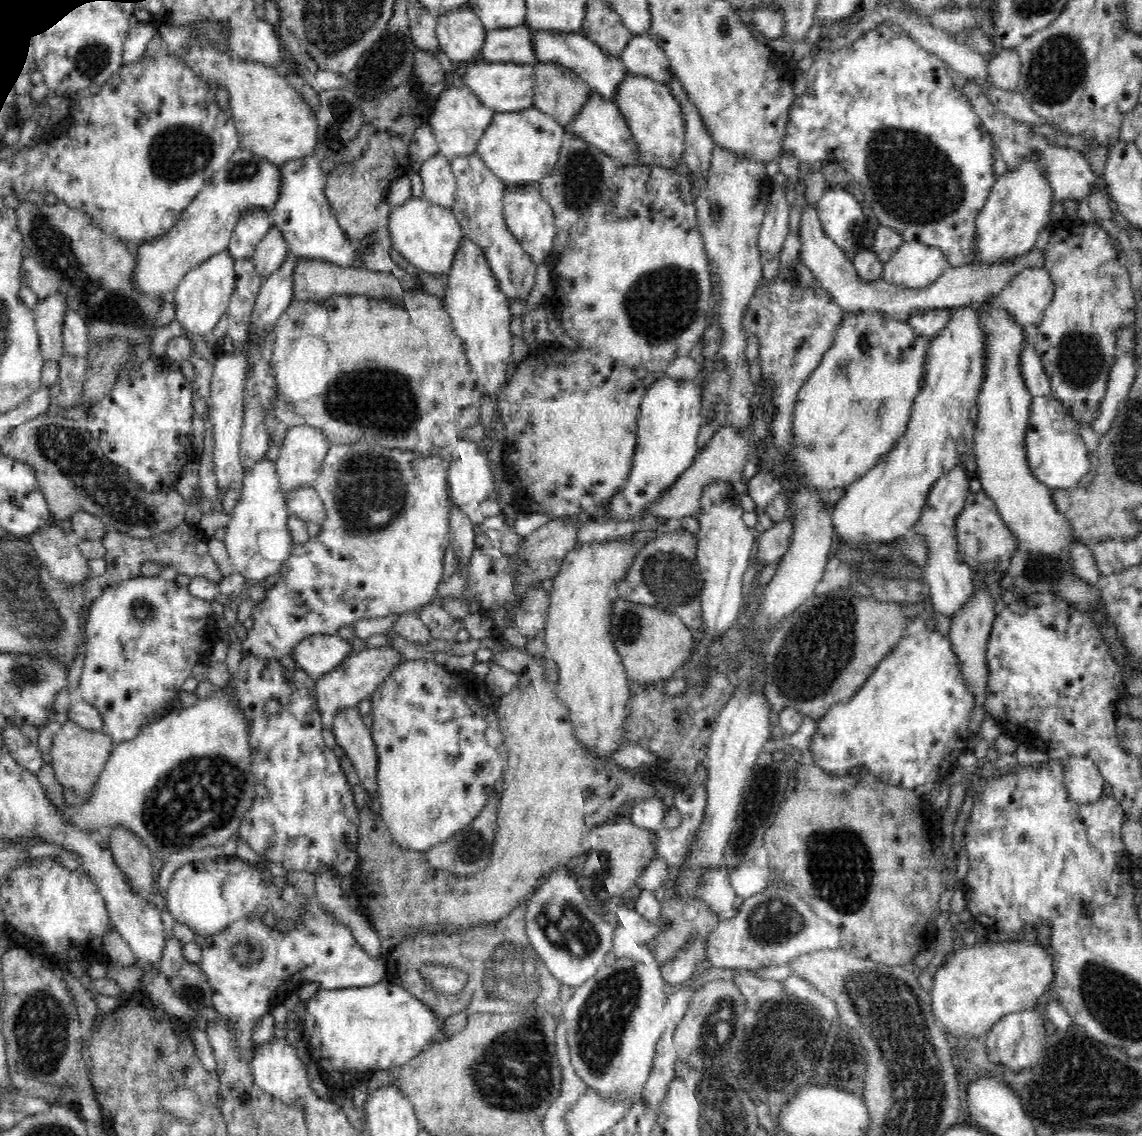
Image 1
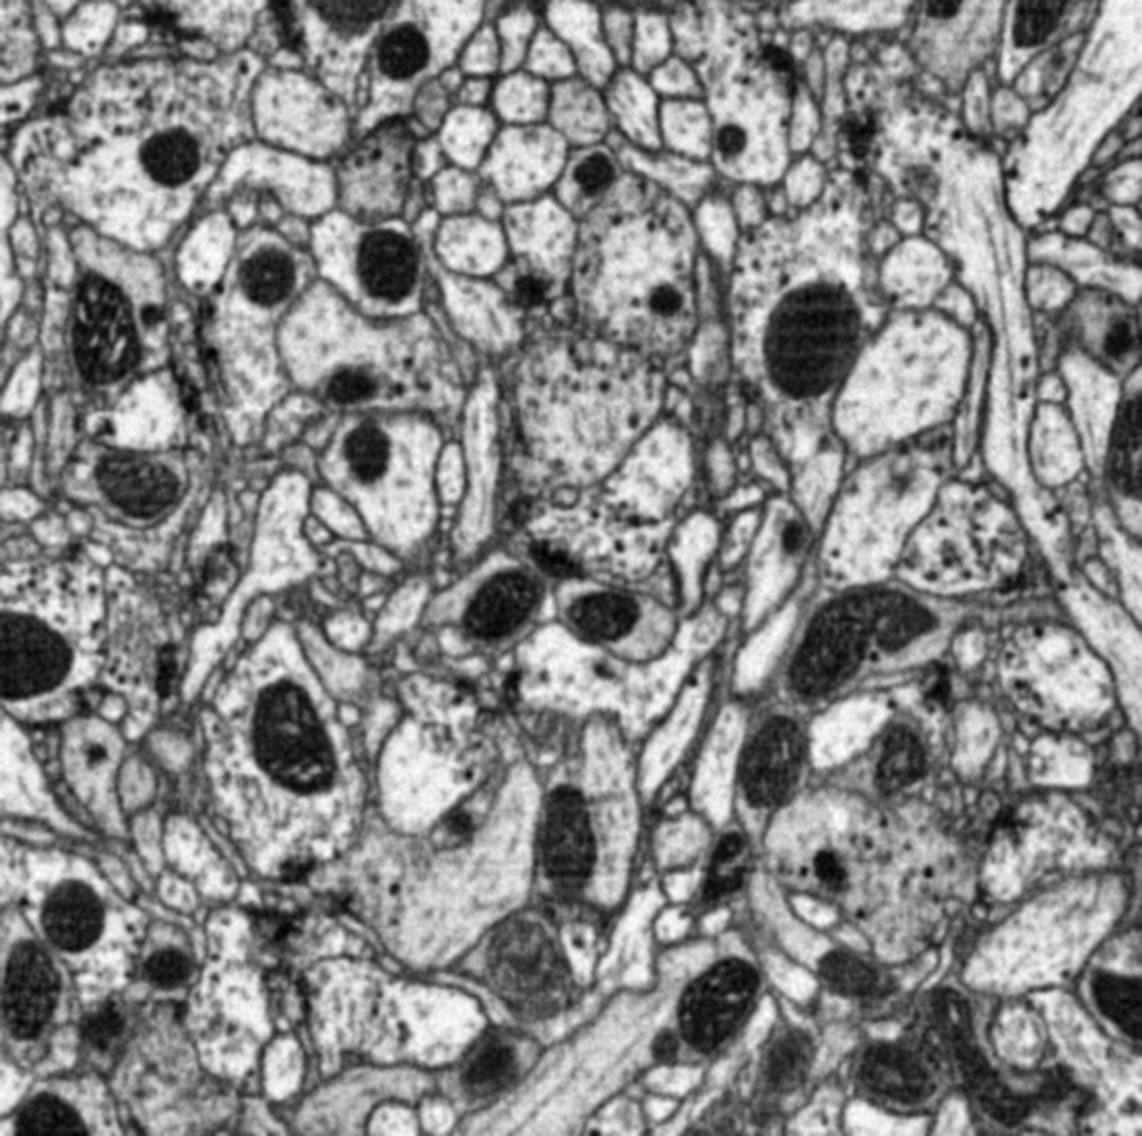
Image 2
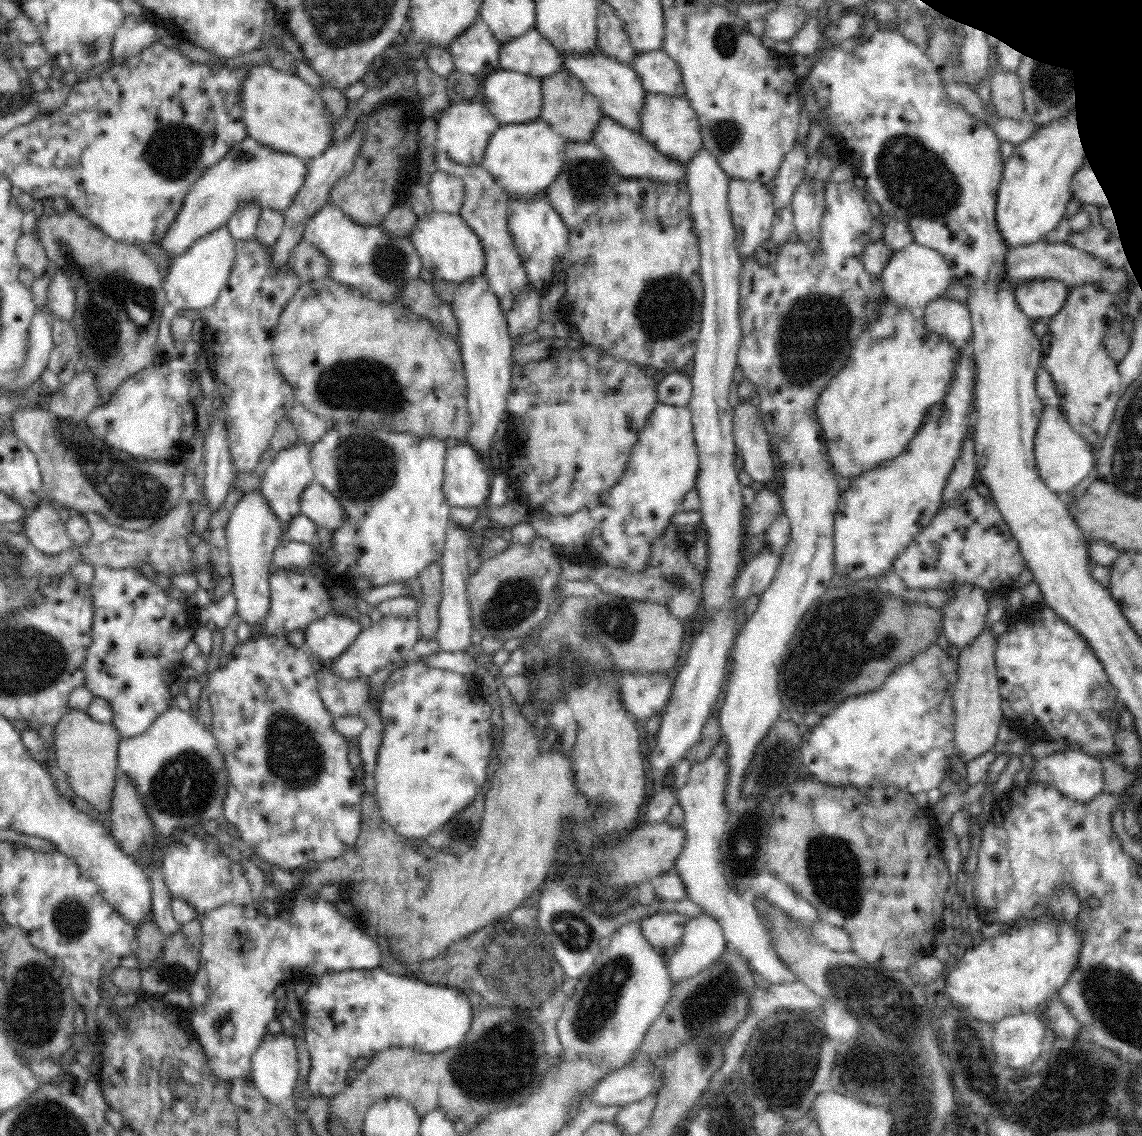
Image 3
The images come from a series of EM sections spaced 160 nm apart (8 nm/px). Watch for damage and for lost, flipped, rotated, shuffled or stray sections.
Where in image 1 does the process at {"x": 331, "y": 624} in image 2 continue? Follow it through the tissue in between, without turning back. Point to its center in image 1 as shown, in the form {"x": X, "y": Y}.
{"x": 319, "y": 655}

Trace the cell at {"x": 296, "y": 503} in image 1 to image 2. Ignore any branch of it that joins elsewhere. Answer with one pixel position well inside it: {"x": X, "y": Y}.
{"x": 338, "y": 516}

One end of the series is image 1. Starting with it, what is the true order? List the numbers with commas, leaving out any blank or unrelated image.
1, 3, 2

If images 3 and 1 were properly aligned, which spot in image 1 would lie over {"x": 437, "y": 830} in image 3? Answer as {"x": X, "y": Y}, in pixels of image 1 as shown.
{"x": 440, "y": 839}

